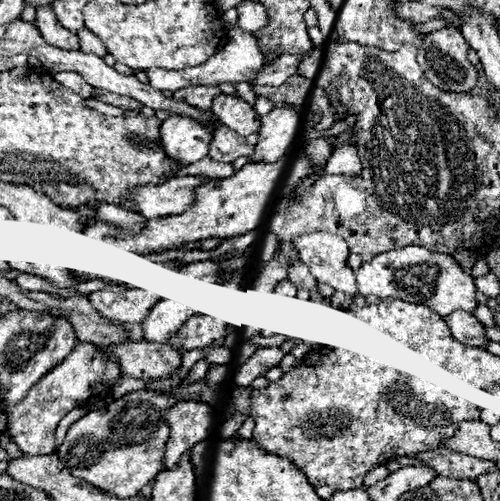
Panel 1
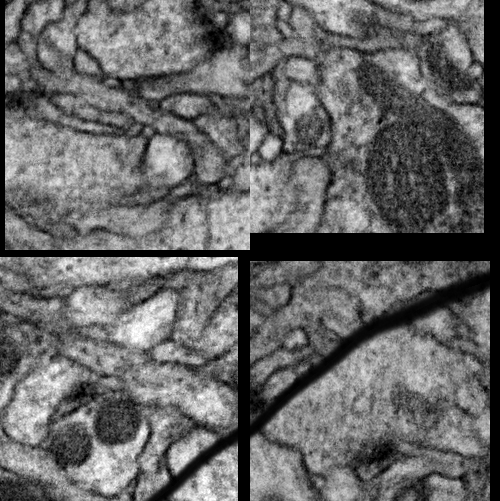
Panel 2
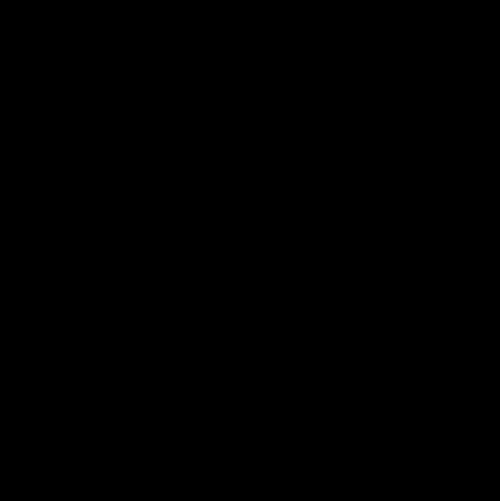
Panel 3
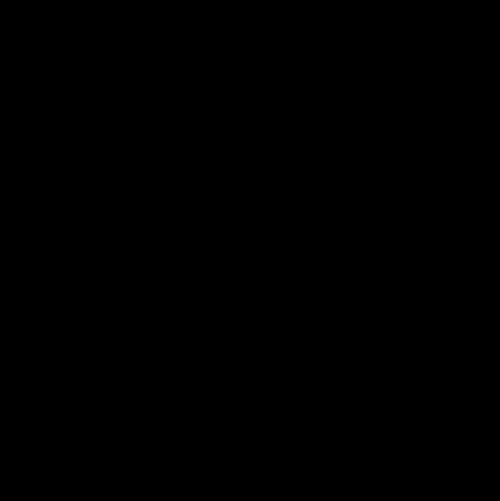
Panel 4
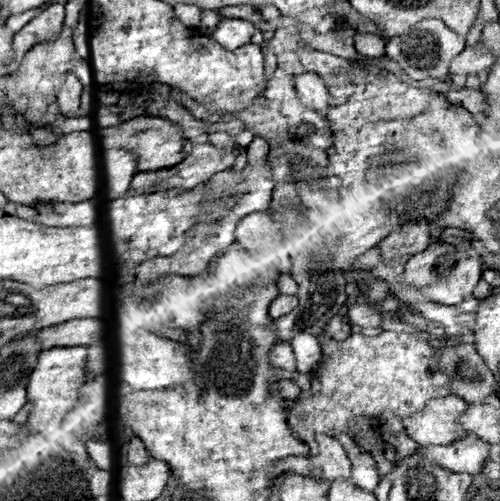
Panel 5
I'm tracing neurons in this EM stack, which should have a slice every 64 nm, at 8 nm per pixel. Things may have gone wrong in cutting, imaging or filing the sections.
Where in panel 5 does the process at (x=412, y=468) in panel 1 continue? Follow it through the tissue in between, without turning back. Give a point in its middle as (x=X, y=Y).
(x=468, y=456)

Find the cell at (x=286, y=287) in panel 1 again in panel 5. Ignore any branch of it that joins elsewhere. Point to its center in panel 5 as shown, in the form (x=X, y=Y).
(x=286, y=303)

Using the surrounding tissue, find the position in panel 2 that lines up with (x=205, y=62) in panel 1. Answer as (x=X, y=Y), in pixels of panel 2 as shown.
(x=192, y=68)

